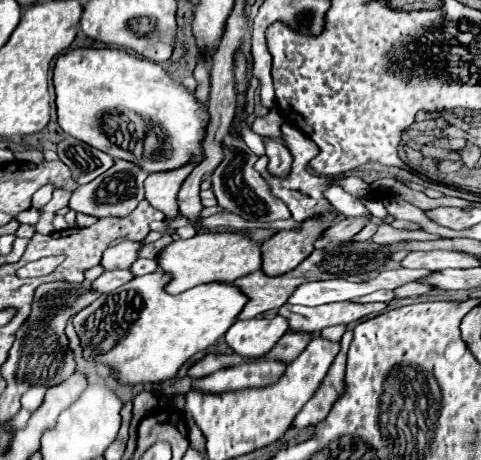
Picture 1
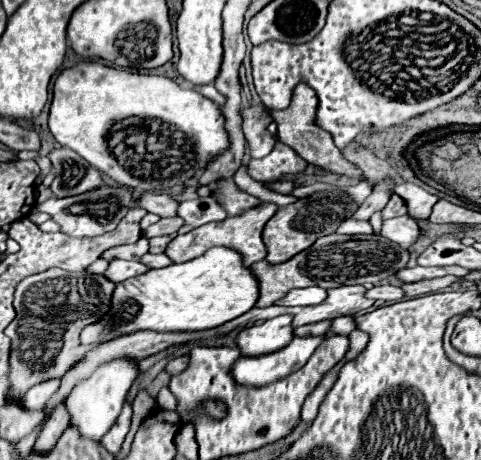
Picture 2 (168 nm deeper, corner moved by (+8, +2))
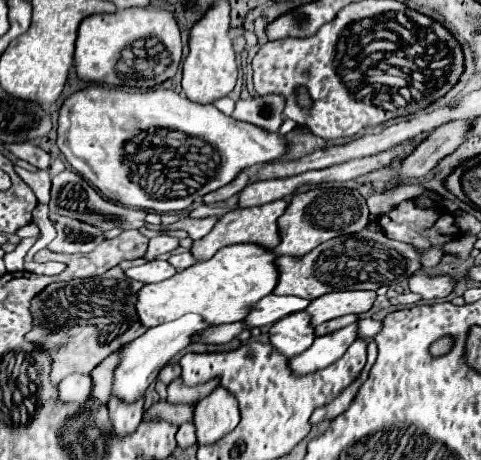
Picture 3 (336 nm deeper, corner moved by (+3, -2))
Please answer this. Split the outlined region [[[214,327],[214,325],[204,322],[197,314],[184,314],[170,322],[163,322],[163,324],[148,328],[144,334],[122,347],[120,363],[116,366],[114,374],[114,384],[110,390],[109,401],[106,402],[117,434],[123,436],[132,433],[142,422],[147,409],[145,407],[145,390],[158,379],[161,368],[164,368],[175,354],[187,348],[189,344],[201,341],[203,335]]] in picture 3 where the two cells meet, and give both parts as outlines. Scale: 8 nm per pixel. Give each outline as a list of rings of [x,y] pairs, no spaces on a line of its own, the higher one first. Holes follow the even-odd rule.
[[[189,313],[170,322],[163,322],[163,324],[148,328],[144,334],[122,347],[120,363],[116,366],[110,395],[118,396],[124,401],[133,401],[136,397],[144,395],[150,384],[158,379],[161,368],[164,368],[175,354],[187,348],[189,344],[201,341],[203,335],[214,327],[204,322],[201,316]]]
[[[110,395],[106,406],[117,434],[123,436],[136,430],[144,419],[144,412],[147,409],[145,399],[144,395],[140,395],[136,400],[124,401],[118,396]]]

